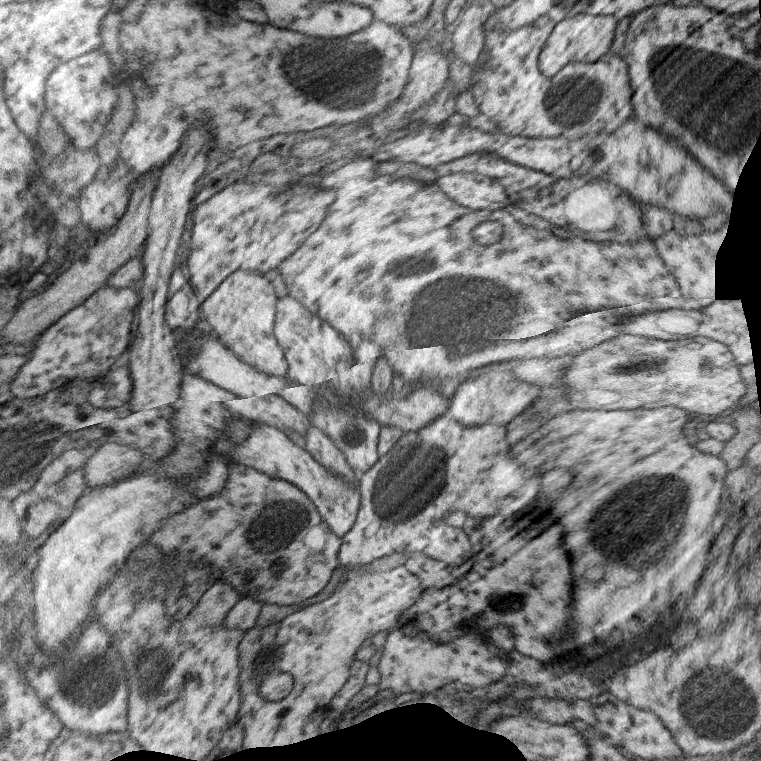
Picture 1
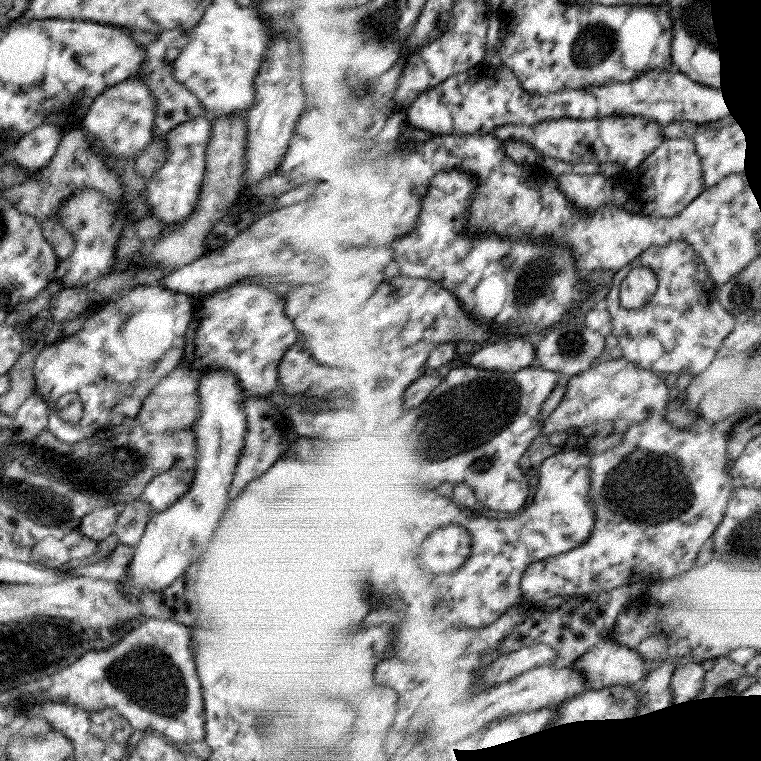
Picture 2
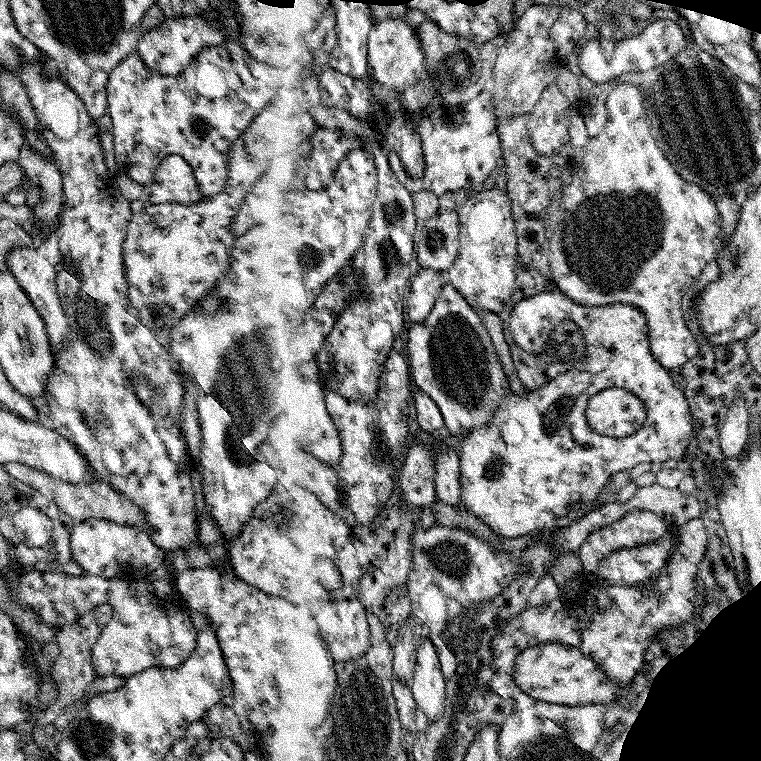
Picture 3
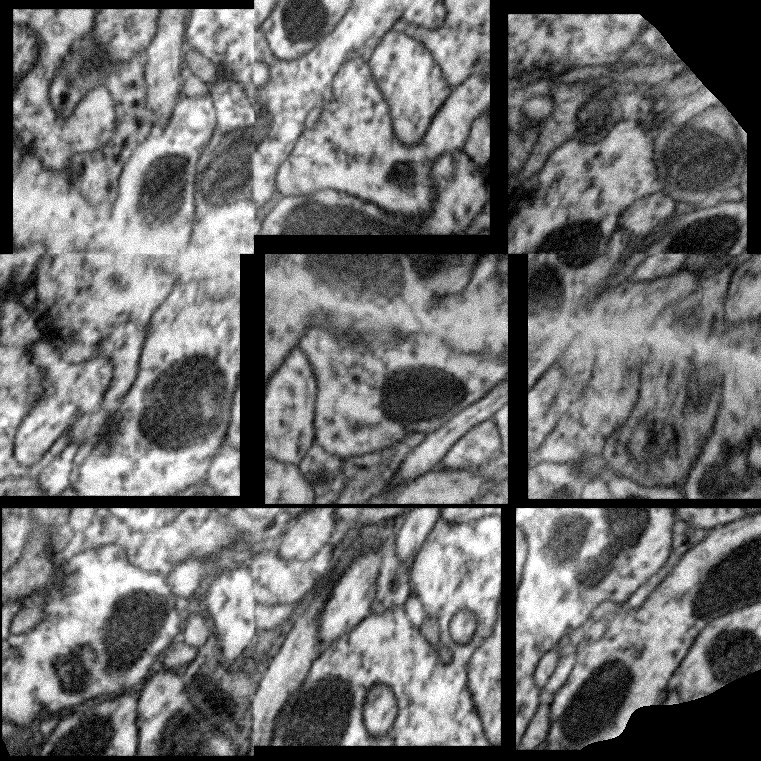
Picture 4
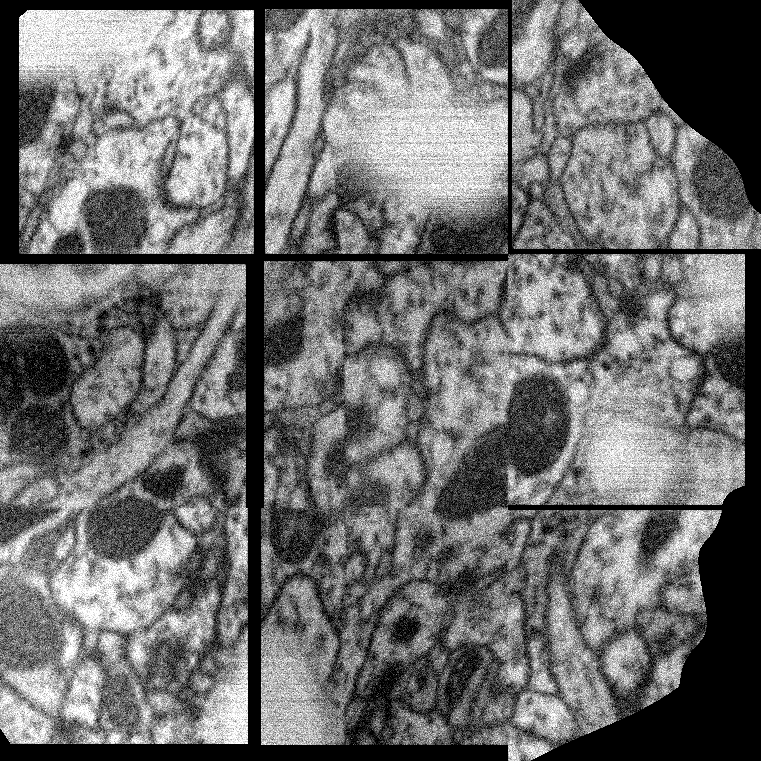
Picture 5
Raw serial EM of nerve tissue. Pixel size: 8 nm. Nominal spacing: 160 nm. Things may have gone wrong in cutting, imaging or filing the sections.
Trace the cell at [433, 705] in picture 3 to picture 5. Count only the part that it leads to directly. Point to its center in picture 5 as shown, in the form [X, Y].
[350, 107]

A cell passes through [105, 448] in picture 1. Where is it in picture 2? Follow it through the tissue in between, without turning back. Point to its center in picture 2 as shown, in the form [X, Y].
[169, 487]

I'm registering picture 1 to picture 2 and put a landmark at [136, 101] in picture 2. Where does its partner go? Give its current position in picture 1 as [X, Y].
[78, 86]

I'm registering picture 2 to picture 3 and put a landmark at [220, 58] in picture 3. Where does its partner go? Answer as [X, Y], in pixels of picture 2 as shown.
[665, 30]

